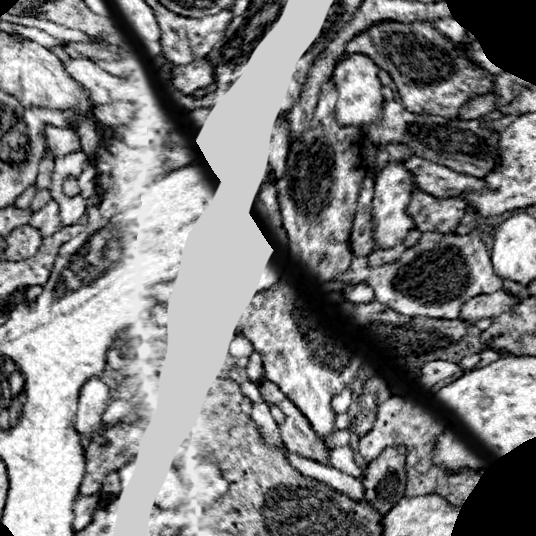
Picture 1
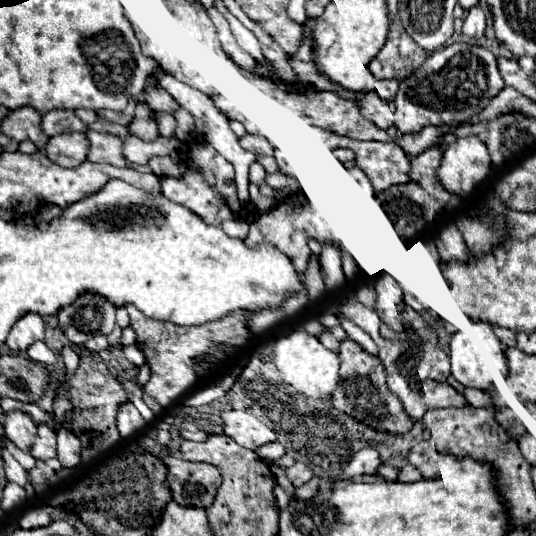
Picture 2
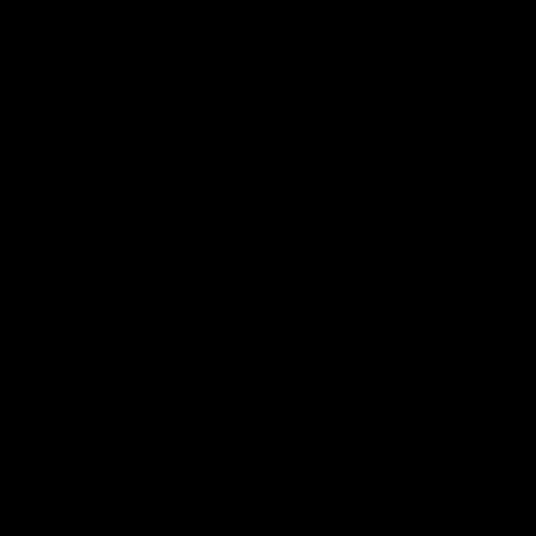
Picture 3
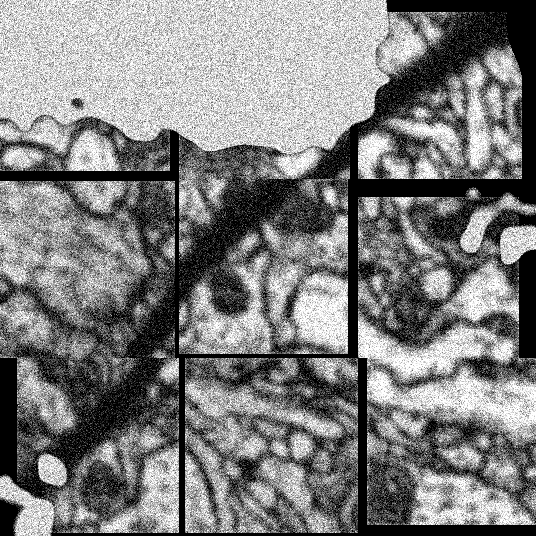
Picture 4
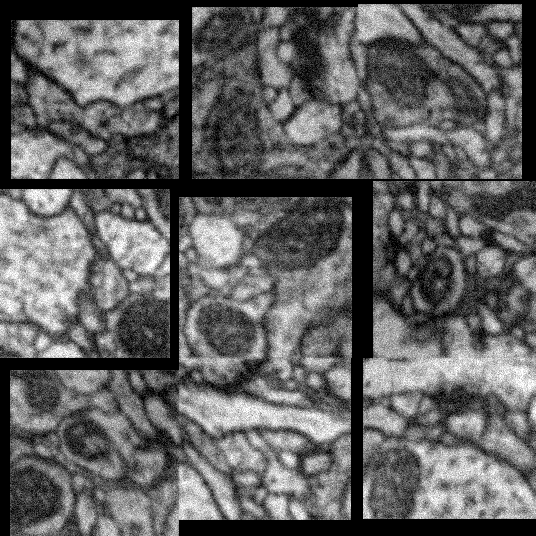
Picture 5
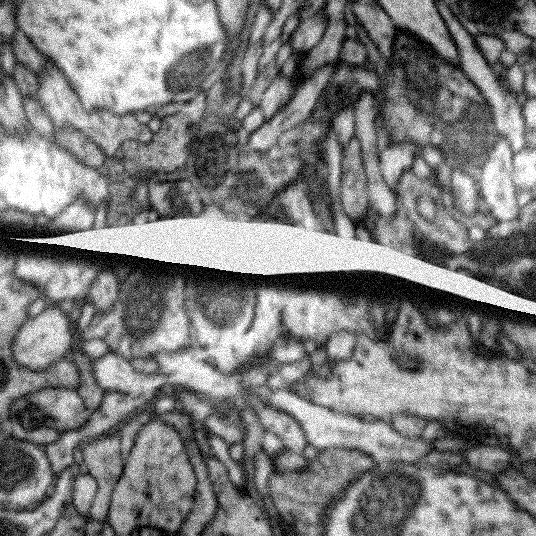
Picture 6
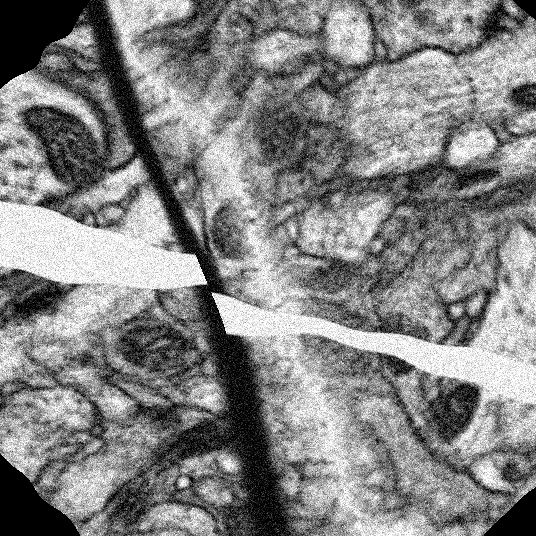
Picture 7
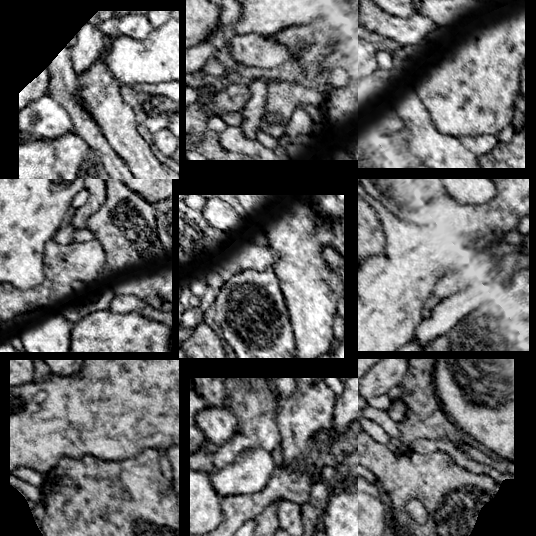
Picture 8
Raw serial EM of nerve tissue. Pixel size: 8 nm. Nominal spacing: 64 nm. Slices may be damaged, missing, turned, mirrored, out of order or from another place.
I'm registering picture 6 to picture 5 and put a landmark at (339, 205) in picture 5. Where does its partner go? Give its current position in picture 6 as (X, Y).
(298, 204)

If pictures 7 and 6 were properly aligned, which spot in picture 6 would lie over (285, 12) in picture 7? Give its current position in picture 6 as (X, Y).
(73, 394)

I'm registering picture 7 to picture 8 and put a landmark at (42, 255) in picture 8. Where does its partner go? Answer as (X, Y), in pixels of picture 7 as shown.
(498, 270)

